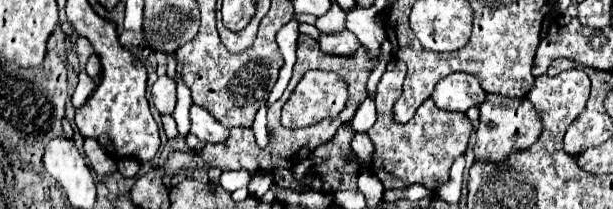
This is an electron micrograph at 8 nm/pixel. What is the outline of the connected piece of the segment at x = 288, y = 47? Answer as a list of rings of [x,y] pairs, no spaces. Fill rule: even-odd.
[[[291,19],[291,21],[277,33],[277,45],[279,45],[279,49],[281,49],[281,55],[283,55],[285,63],[283,63],[283,67],[281,67],[281,71],[279,71],[279,79],[277,79],[275,87],[273,87],[271,93],[269,93],[269,99],[266,101],[267,107],[275,103],[275,101],[283,95],[283,91],[285,91],[289,79],[291,79],[291,69],[293,69],[293,65],[295,65],[297,37],[299,37],[299,23],[297,23],[295,19]]]

